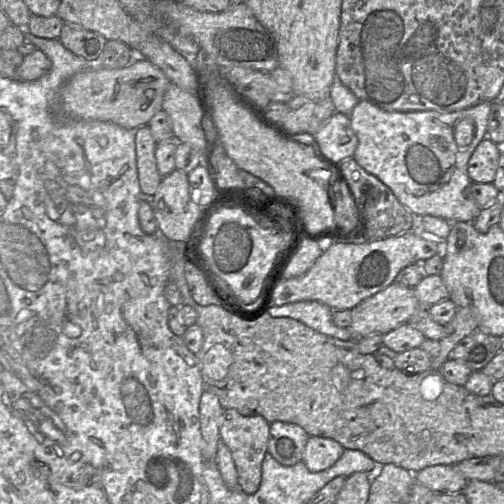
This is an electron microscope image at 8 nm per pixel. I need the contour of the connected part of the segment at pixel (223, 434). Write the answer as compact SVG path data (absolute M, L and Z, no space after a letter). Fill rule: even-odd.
M224 409L220 417L220 440L229 448L238 473L239 489L255 493L262 478L262 463L268 452L270 423L262 416L244 416L235 409Z

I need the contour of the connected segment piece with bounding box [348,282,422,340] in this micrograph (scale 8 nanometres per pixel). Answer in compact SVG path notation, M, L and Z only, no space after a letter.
M393 282L350 310L351 324L348 329L352 335L351 340L376 333L386 334L408 323L421 307L413 288Z

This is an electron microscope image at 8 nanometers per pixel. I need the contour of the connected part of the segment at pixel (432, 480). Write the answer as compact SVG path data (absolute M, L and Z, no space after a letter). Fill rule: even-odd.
M455 465L429 466L412 474L415 481L433 492L458 493L463 491L468 483Z

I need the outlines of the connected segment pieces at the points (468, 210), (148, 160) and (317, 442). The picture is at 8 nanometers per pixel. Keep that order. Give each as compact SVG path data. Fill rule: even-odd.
M359 100L349 114L351 128L358 139L352 158L366 172L389 187L397 200L412 214L440 217L449 222L473 222L481 209L471 194L473 181L468 176L467 164L479 142L487 137L490 108L490 102L483 102L455 112L400 112L385 111L368 101Z
M148 125L136 129L136 165L141 192L145 196L153 196L162 180L155 157L156 144Z
M310 436L305 445L302 462L310 472L320 472L333 466L344 450L345 448L333 439Z

